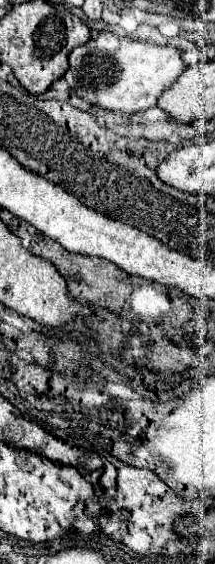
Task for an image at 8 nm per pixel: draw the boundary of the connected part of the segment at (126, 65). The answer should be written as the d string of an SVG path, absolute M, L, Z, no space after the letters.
M100 32L96 40L88 40L70 54L70 68L64 80L76 96L88 100L98 108L112 112L134 114L156 106L160 94L174 84L178 74L186 70L180 52L172 46L156 46L138 40L124 40L112 32Z

